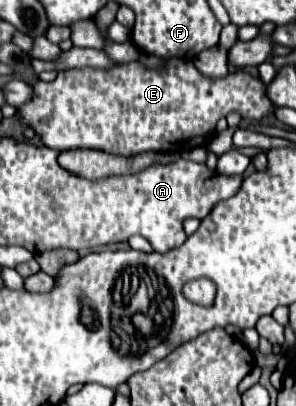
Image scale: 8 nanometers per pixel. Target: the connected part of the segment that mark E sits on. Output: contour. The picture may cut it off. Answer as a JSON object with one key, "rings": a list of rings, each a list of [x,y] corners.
{"rings":[[[171,59],[163,73],[143,69],[143,65],[125,63],[111,73],[95,73],[93,69],[67,69],[59,71],[51,83],[39,81],[35,87],[35,101],[19,107],[23,121],[29,123],[43,143],[57,151],[69,149],[97,149],[109,155],[135,157],[147,151],[163,151],[173,155],[187,155],[195,147],[207,145],[215,131],[217,121],[237,111],[243,119],[261,121],[275,113],[275,105],[267,97],[267,85],[243,69],[235,69],[225,77],[207,77],[187,59]]]}

